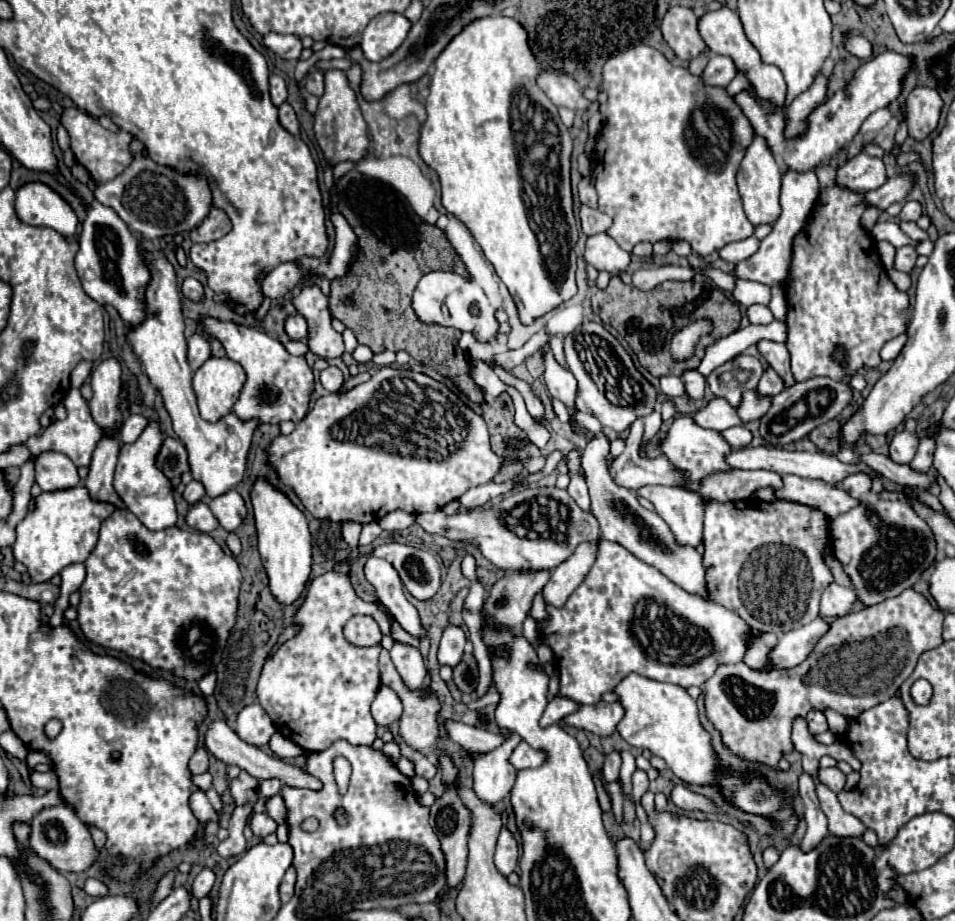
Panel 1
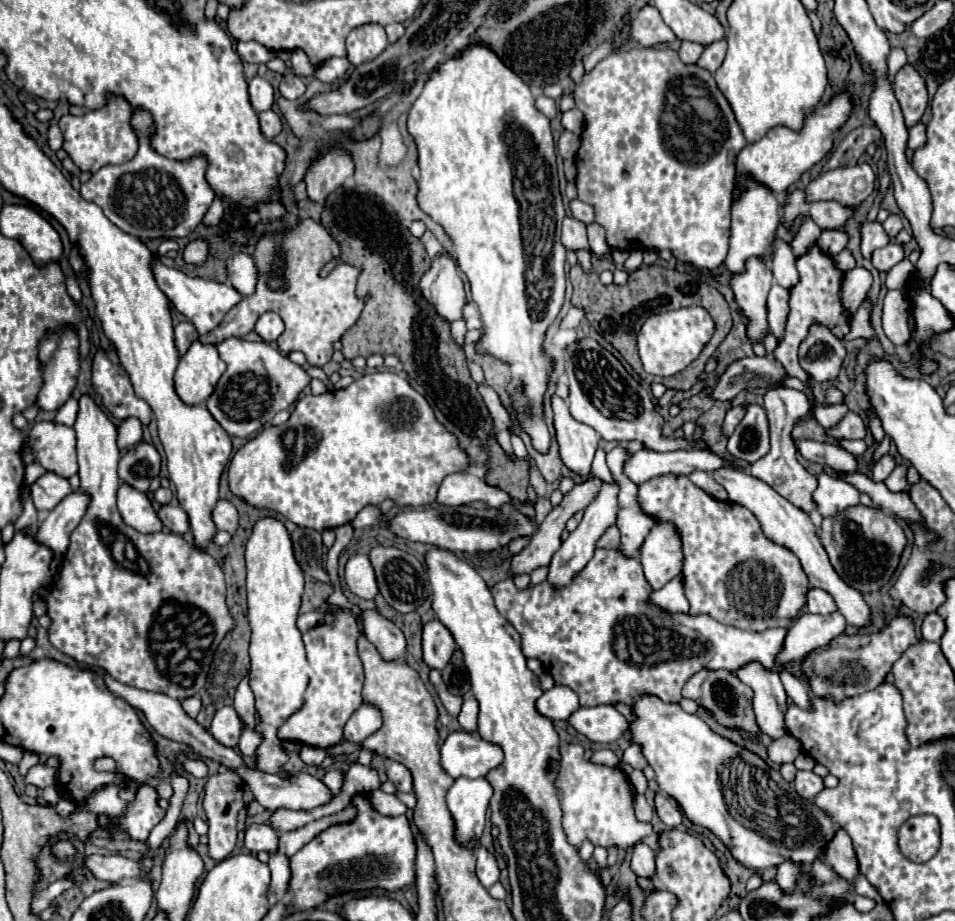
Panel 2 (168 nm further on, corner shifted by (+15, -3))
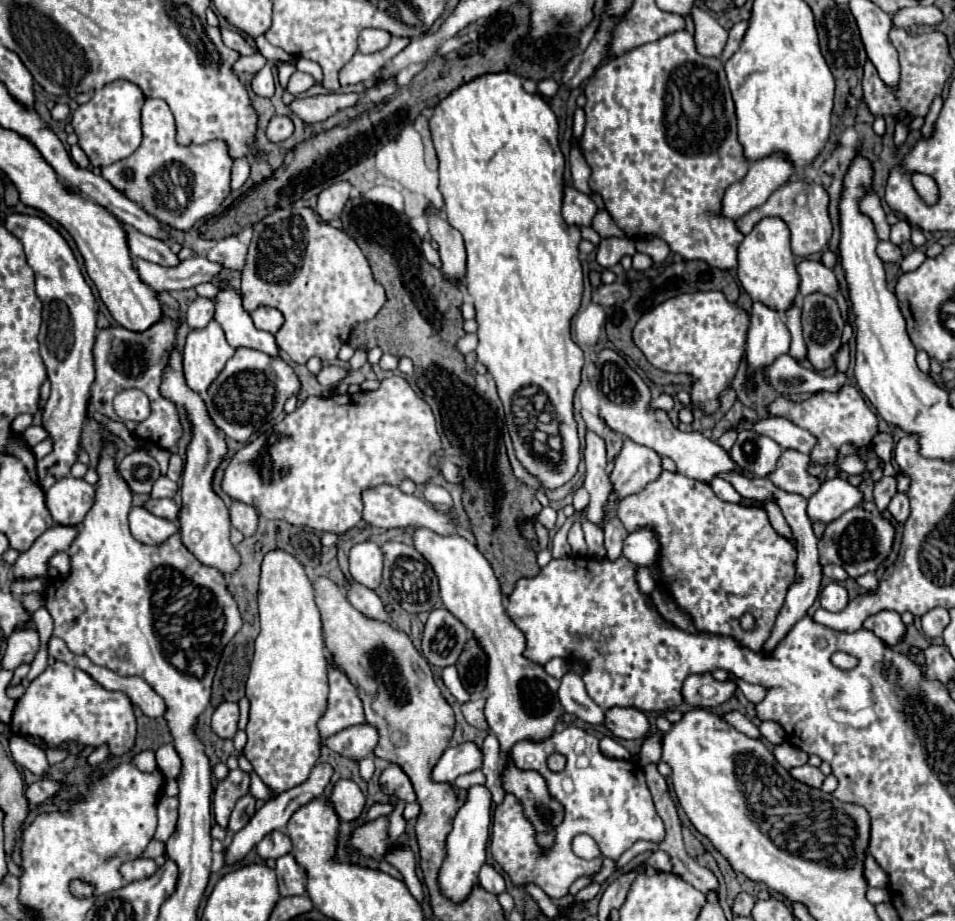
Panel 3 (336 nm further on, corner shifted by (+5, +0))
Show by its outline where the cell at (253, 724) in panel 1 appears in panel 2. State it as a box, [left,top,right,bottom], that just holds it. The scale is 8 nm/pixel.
[210,707,242,747]

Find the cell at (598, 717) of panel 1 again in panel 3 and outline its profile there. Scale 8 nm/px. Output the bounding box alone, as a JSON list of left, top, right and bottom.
[604,706,650,740]

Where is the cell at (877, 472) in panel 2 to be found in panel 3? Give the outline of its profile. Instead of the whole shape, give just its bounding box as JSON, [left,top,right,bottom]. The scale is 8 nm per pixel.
[874,476,896,512]

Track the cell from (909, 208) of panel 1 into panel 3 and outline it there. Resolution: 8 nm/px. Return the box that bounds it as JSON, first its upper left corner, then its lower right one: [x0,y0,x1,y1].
[890,220,910,244]

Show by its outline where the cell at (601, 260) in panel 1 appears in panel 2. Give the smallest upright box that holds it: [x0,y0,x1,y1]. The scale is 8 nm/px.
[562,217,588,249]

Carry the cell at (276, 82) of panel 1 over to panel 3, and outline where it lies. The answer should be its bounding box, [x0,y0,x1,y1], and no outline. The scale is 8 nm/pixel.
[252,64,274,98]

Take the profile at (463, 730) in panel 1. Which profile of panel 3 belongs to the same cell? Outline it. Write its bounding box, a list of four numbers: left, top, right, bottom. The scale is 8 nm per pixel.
[432,742,482,782]

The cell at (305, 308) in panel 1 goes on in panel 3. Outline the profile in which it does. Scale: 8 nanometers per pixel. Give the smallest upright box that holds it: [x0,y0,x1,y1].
[240,208,386,364]

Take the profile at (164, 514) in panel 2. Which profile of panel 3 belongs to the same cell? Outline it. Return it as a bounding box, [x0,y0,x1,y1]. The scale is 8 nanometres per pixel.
[144,498,180,520]

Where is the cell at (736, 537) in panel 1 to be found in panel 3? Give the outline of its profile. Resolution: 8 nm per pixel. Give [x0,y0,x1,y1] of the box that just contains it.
[616,470,796,650]

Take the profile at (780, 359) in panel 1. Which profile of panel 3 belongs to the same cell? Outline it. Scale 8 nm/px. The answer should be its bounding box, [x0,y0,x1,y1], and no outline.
[768,450,820,498]

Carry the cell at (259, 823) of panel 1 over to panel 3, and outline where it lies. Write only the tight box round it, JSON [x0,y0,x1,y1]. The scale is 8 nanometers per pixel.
[256,830,292,860]

